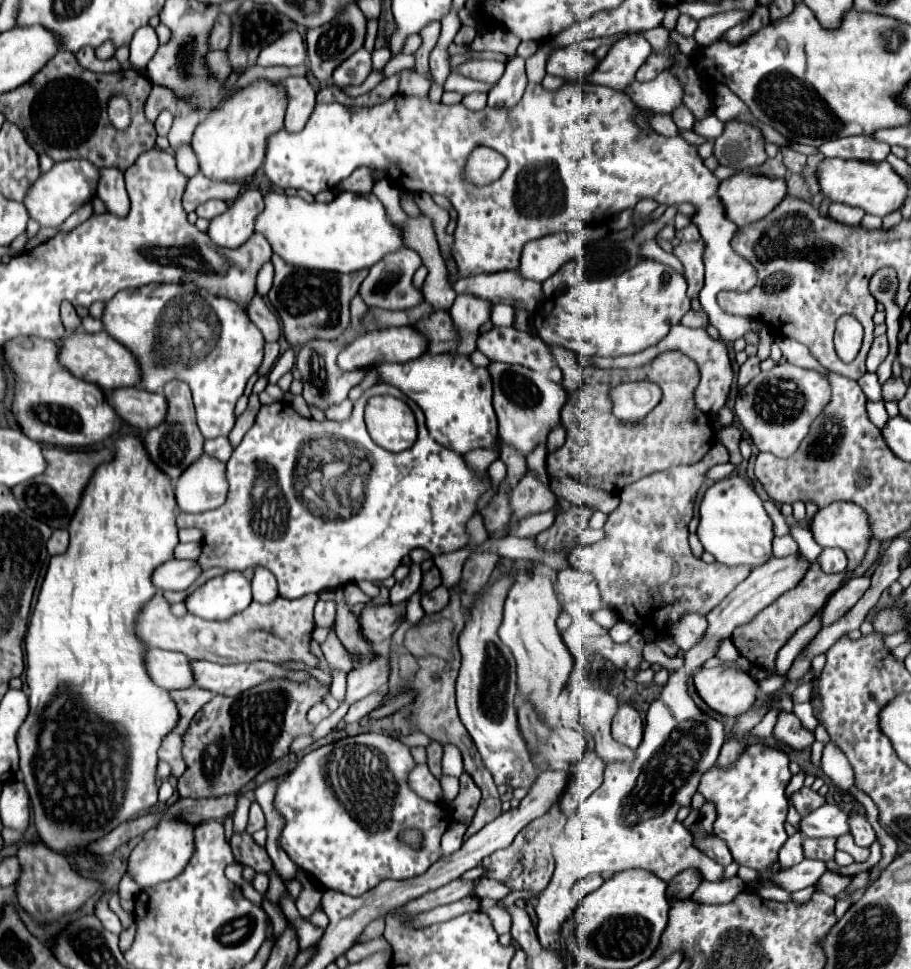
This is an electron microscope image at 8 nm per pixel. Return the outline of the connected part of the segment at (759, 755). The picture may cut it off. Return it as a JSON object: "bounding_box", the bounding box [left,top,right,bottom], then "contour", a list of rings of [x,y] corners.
{"bounding_box":[699,743,827,891],"contour":[[[753,743],[745,747],[745,753],[737,757],[737,765],[733,769],[717,769],[717,763],[705,777],[701,777],[699,793],[717,805],[717,819],[713,823],[713,833],[725,839],[733,859],[739,865],[757,869],[763,879],[769,879],[787,891],[799,891],[811,887],[819,881],[819,877],[827,871],[823,861],[803,859],[799,865],[781,869],[777,873],[769,871],[769,865],[778,861],[778,852],[788,838],[783,829],[786,822],[787,795],[785,787],[791,781],[789,759],[783,751],[767,747],[763,743]]]}

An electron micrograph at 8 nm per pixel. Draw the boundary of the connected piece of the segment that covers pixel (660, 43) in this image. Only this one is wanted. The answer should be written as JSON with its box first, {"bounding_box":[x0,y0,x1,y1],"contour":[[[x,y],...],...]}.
{"bounding_box":[643,27,669,49],"contour":[[[657,27],[657,29],[651,29],[651,31],[645,31],[643,35],[645,35],[645,39],[651,41],[653,49],[663,49],[663,47],[669,43],[669,31],[665,31],[663,27]]]}

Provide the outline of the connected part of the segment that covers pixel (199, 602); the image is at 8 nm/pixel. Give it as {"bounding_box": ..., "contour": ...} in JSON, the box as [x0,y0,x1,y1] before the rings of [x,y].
{"bounding_box":[187,571,251,621],"contour":[[[229,571],[209,579],[187,599],[189,613],[201,619],[225,621],[251,603],[251,581],[241,571]]]}

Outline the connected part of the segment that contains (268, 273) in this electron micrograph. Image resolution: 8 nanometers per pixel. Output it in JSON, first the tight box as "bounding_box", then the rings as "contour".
{"bounding_box":[257,261,273,295],"contour":[[[267,261],[257,273],[257,293],[267,295],[267,291],[271,289],[271,283],[273,283],[273,263]]]}

